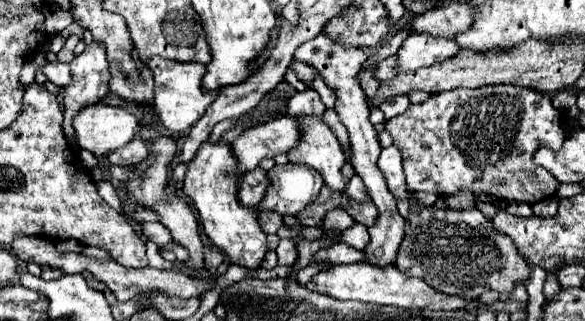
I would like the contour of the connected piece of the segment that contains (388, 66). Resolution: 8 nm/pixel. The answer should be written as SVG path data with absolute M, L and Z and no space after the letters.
M393 55L386 60L380 62L375 72L375 76L380 81L387 81L398 75L397 57Z

